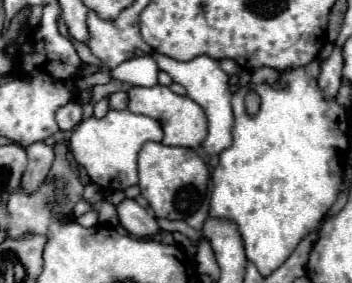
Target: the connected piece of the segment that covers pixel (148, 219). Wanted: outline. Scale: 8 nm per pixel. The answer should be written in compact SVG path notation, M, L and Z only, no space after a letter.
M124 198L118 204L118 218L120 218L120 224L138 238L154 236L160 230L156 224L156 218L148 214L148 210L142 208L136 200L130 200L130 198Z

